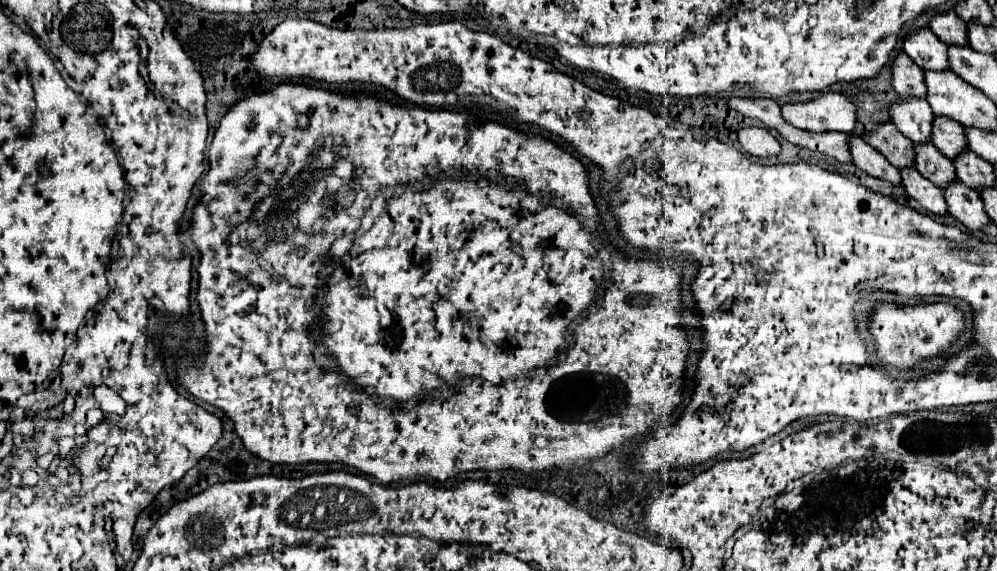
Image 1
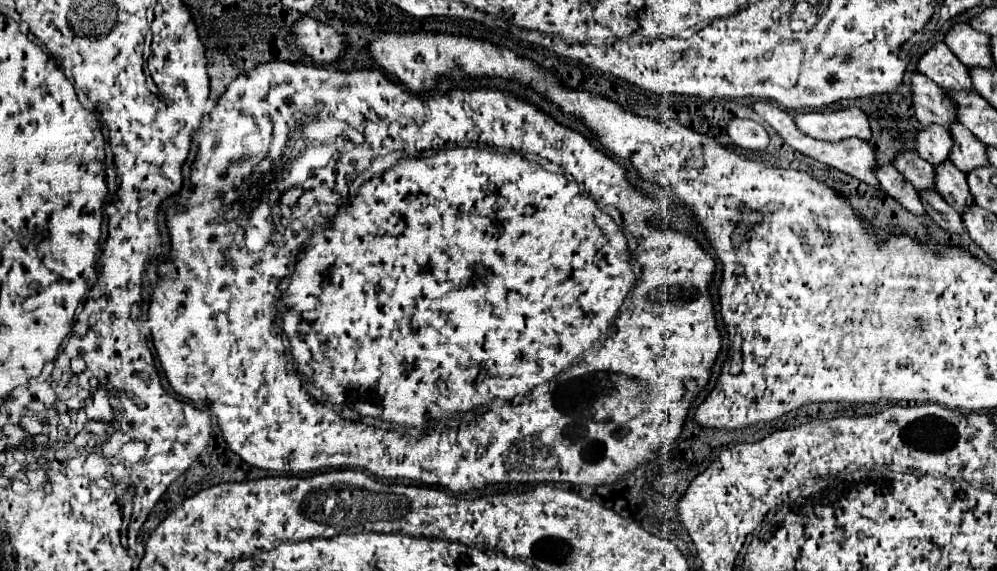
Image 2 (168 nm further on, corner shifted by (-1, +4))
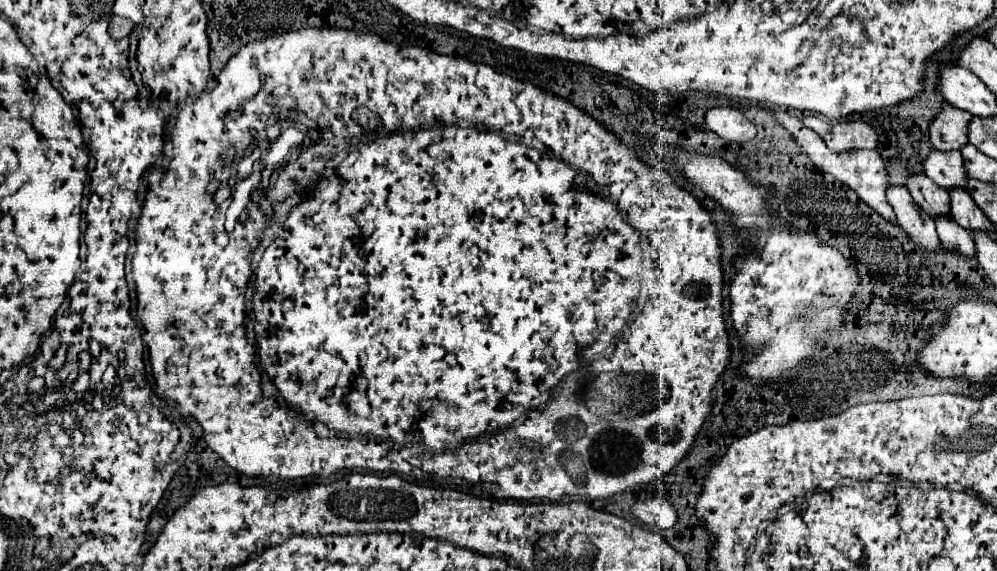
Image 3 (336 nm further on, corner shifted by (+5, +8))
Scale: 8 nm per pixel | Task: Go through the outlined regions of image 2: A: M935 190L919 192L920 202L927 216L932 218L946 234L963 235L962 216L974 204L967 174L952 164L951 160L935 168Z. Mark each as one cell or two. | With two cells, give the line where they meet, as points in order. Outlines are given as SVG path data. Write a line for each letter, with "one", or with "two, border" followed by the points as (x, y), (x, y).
A: two, border (935, 189), (947, 202), (960, 215)

